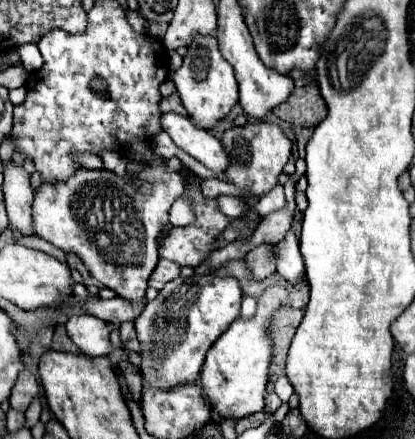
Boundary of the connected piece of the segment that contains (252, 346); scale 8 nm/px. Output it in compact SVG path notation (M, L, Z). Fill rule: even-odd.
M271 286L259 300L257 314L251 320L237 318L207 352L199 384L203 386L203 398L211 402L209 404L211 420L215 422L221 422L225 418L239 420L263 410L265 384L269 378L269 362L271 362L271 340L267 334L267 324L271 316L281 308L281 302L285 300L287 290L283 290L283 286Z

